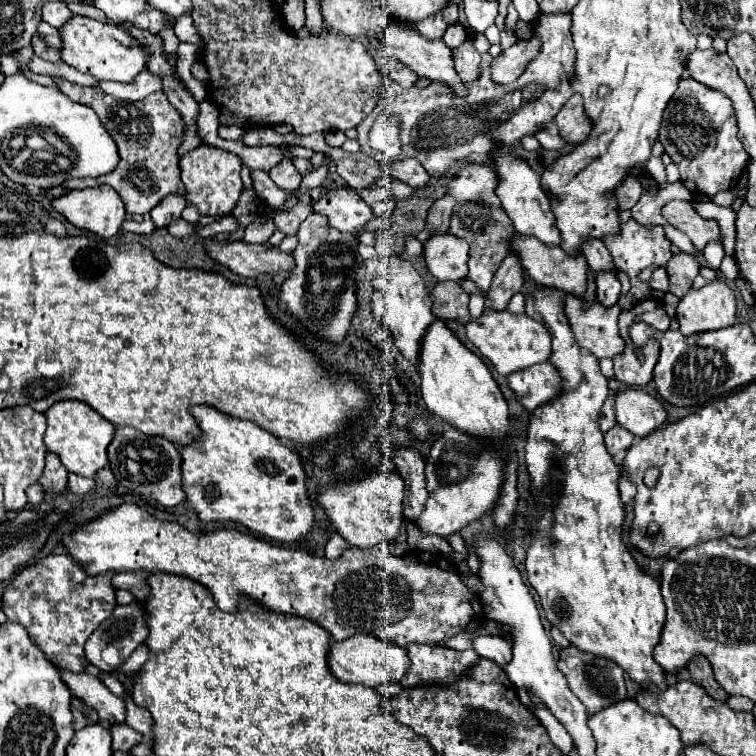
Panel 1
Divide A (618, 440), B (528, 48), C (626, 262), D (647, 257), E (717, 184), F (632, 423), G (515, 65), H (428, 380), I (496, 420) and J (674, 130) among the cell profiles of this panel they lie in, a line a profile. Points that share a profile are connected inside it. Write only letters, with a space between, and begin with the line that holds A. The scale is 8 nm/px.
A
B G
C D
E J
F
H I

